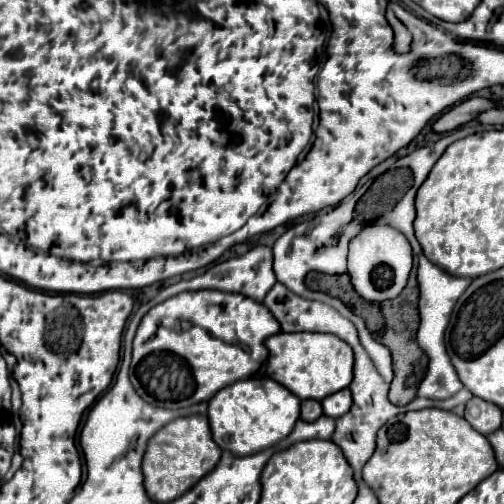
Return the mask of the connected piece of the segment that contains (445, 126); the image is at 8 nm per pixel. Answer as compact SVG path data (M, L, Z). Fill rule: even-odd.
M470 97L470 99L462 101L460 105L452 107L450 111L446 111L446 113L432 125L432 129L434 129L436 133L452 131L452 129L456 129L456 127L460 127L460 125L476 119L482 111L486 111L486 109L490 109L490 107L496 107L496 103L490 101L490 99L484 99L484 97Z

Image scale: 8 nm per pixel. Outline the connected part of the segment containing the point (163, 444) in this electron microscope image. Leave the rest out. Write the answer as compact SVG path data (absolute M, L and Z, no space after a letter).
M204 415L180 417L162 427L148 443L144 455L144 487L154 503L168 503L192 489L204 475L208 475L220 461L222 449L212 441L210 425Z

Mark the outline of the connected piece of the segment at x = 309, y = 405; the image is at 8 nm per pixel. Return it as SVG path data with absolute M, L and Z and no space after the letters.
M302 401L300 405L300 419L302 421L316 421L322 415L320 401Z

